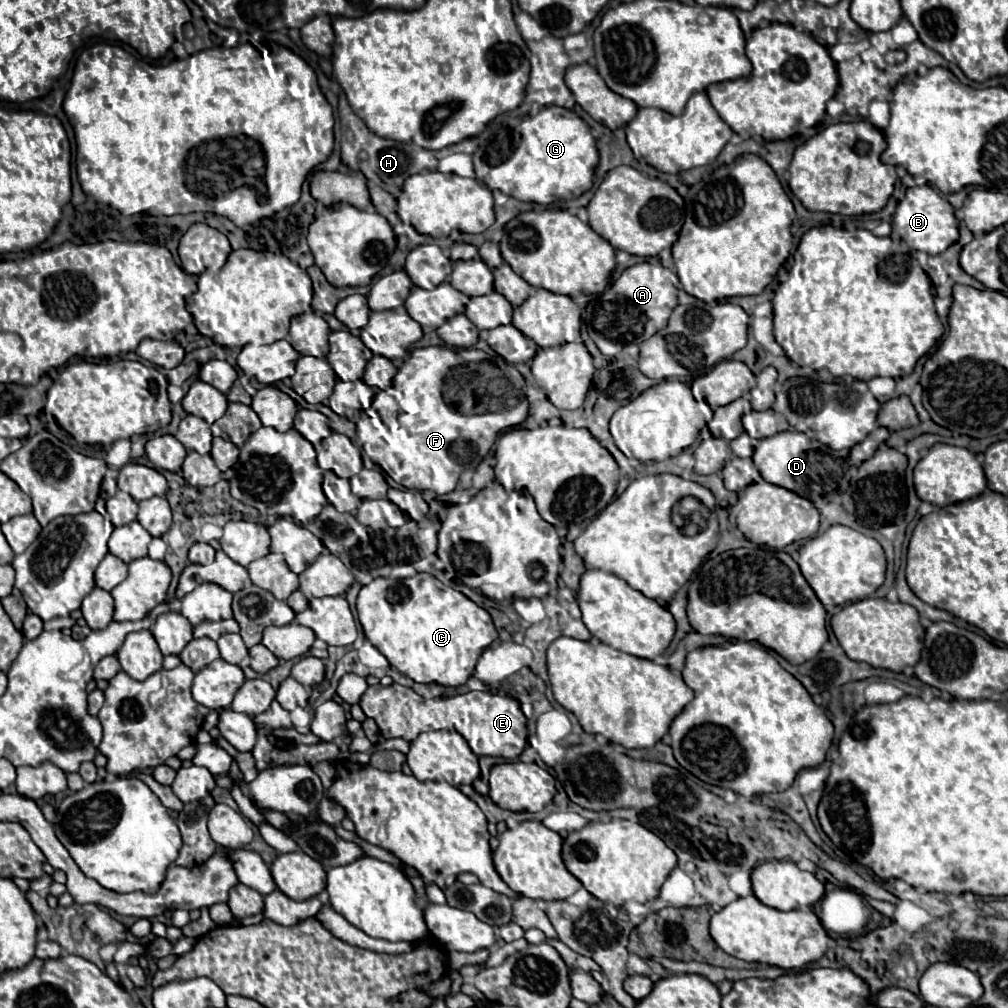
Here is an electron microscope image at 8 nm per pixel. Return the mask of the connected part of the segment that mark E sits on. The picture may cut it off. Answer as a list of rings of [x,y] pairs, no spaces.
[[[392,683],[388,687],[368,687],[360,699],[360,707],[366,717],[372,717],[376,721],[384,739],[400,737],[406,741],[414,741],[424,731],[454,729],[468,741],[470,749],[476,755],[492,755],[504,759],[518,759],[528,743],[526,717],[520,709],[520,703],[508,695],[502,697],[488,691],[468,691],[454,697],[422,699],[410,687]]]

